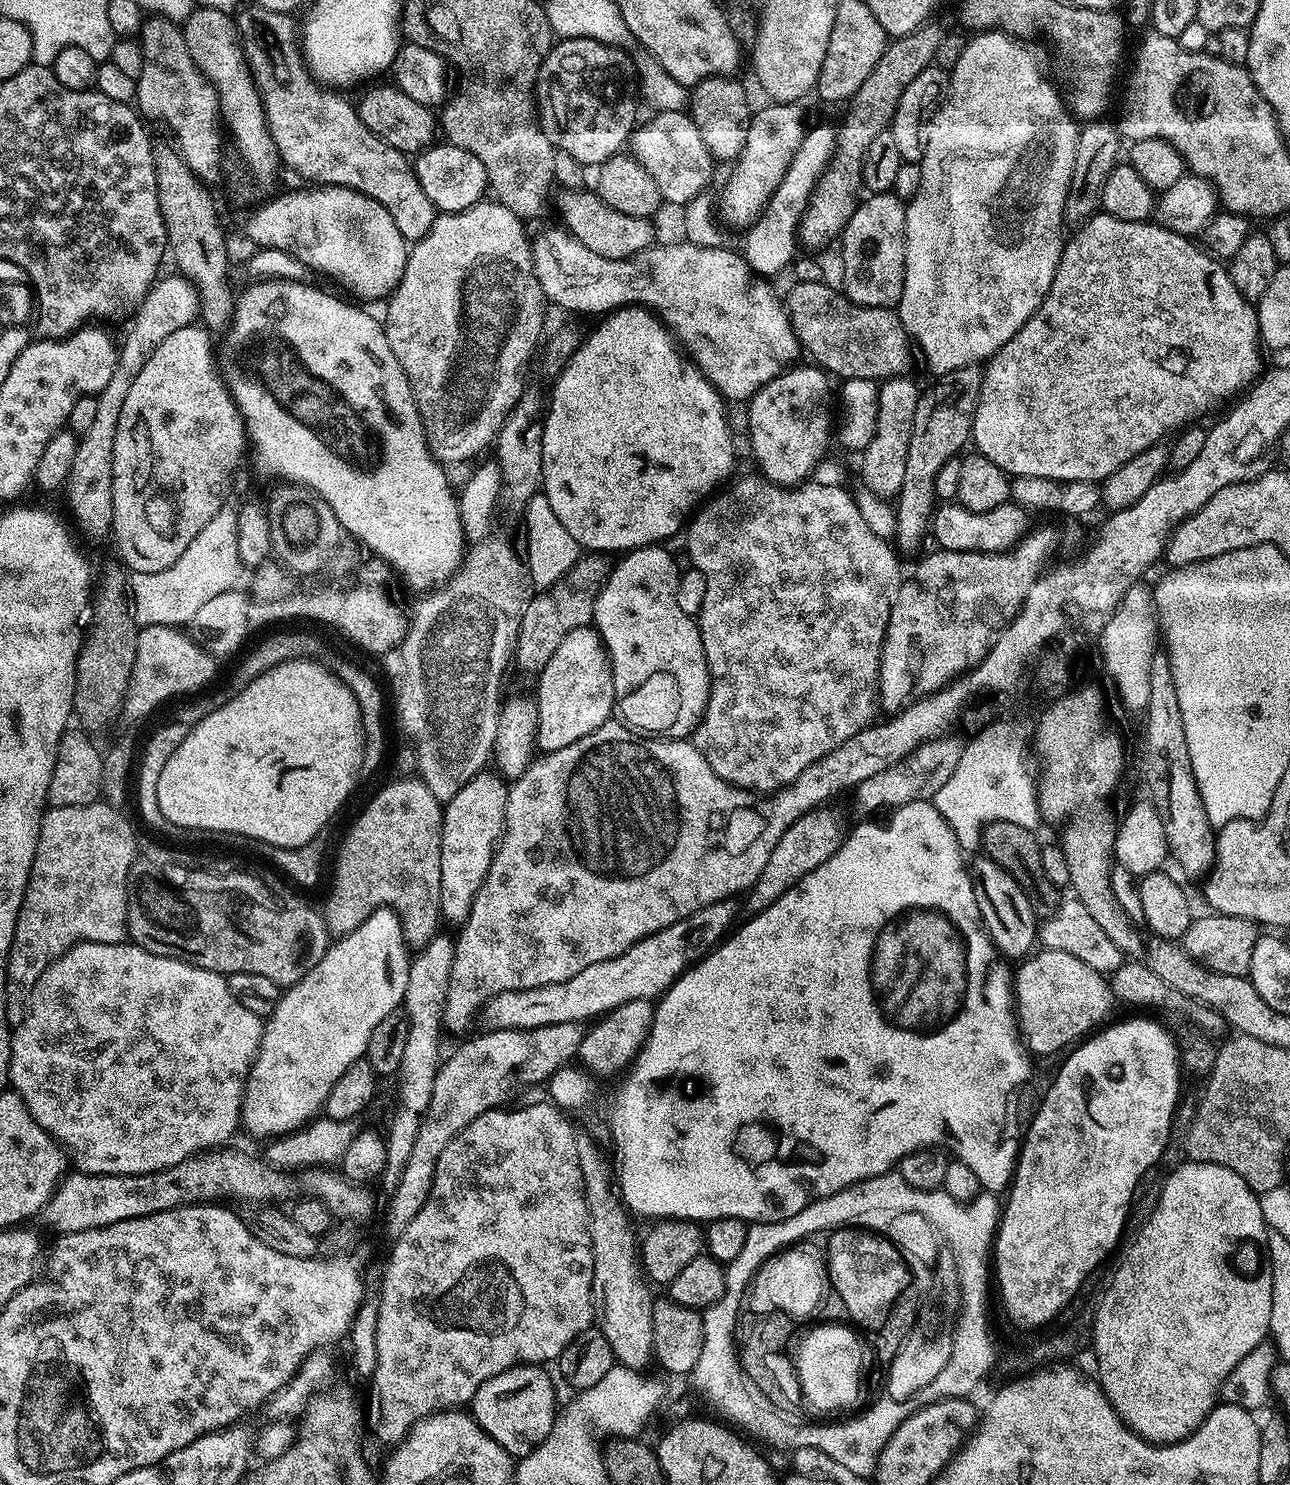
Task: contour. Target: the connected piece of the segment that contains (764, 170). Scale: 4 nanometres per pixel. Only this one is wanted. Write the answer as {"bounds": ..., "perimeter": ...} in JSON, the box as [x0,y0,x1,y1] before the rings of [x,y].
{"bounds":[724,103,806,225],"perimeter":[[[769,103],[769,108],[757,107],[746,134],[746,146],[735,161],[736,173],[724,188],[724,212],[736,224],[751,225],[756,221],[775,188],[786,173],[788,163],[794,158],[800,140],[806,133],[806,125],[800,121],[799,103]]]}

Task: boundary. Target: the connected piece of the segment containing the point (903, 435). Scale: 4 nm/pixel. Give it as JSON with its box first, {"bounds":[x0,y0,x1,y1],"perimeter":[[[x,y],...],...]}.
{"bounds":[860,375,922,498],"perimeter":[[[907,375],[891,376],[879,385],[877,394],[877,425],[869,445],[864,448],[860,460],[860,480],[874,494],[883,498],[895,497],[902,490],[902,478],[906,478],[906,453],[910,451],[910,430],[914,430],[914,410],[922,395]]]}

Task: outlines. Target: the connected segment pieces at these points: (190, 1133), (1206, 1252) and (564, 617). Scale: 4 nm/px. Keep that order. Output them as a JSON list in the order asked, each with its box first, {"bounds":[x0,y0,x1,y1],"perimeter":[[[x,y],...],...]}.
[{"bounds":[8,940,265,1176],"perimeter":[[[85,940],[81,943],[72,945],[67,948],[50,967],[44,971],[42,978],[38,978],[38,982],[32,991],[32,997],[28,999],[28,1013],[22,1018],[22,1022],[17,1028],[11,1029],[12,1034],[12,1053],[10,1054],[10,1066],[8,1067],[8,1078],[10,1081],[11,1091],[16,1092],[22,1098],[22,1102],[26,1102],[26,1106],[30,1110],[30,1114],[34,1118],[34,1122],[38,1122],[38,1126],[42,1126],[61,1145],[70,1153],[70,1160],[73,1165],[81,1172],[89,1172],[95,1176],[137,1176],[138,1174],[146,1174],[147,1172],[161,1172],[170,1166],[178,1166],[184,1160],[197,1157],[207,1153],[209,1150],[219,1149],[220,1144],[224,1144],[236,1132],[236,1127],[241,1127],[242,1113],[244,1110],[244,1099],[246,1097],[246,1089],[249,1083],[249,1073],[252,1071],[256,1056],[260,1053],[260,1047],[263,1042],[265,1032],[265,1021],[258,1014],[254,1014],[254,1010],[246,1010],[246,1006],[242,1006],[242,1002],[238,1002],[238,998],[234,998],[234,994],[230,994],[230,986],[227,979],[219,972],[211,972],[205,968],[199,968],[193,964],[188,964],[184,960],[175,960],[169,956],[156,956],[150,950],[139,948],[137,944],[125,942],[123,944],[104,944],[100,940]]]},{"bounds":[1091,1162,1271,1444],"perimeter":[[[1183,1162],[1167,1177],[1162,1180],[1158,1206],[1152,1211],[1152,1217],[1140,1227],[1140,1231],[1131,1237],[1132,1245],[1124,1252],[1116,1273],[1110,1276],[1108,1291],[1104,1293],[1100,1308],[1096,1311],[1096,1321],[1092,1327],[1091,1351],[1096,1351],[1096,1372],[1100,1389],[1114,1406],[1114,1410],[1124,1420],[1125,1424],[1137,1432],[1144,1440],[1152,1444],[1176,1444],[1179,1440],[1187,1440],[1198,1426],[1218,1403],[1222,1382],[1254,1350],[1258,1345],[1269,1339],[1268,1327],[1271,1314],[1271,1272],[1264,1266],[1261,1267],[1260,1276],[1239,1276],[1232,1265],[1232,1259],[1240,1252],[1243,1244],[1248,1244],[1252,1236],[1258,1245],[1264,1246],[1267,1242],[1269,1226],[1263,1220],[1260,1196],[1234,1172],[1226,1166],[1218,1164],[1202,1164],[1196,1162]]]},{"bounds":[514,554,610,677],"perimeter":[[[584,554],[571,571],[557,584],[537,591],[524,606],[522,626],[514,645],[514,664],[526,675],[535,677],[550,662],[550,658],[562,646],[562,638],[570,630],[589,627],[593,623],[592,615],[596,605],[596,596],[600,586],[608,579],[610,560],[604,554]]]}]

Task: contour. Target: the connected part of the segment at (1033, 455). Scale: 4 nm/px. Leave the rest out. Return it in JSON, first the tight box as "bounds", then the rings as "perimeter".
{"bounds":[971,214,1262,482],"perimeter":[[[1097,214],[1091,216],[1086,223],[1079,225],[1075,229],[1076,232],[1067,237],[1064,245],[1064,252],[1060,256],[1060,261],[1056,267],[1054,274],[1054,282],[1050,286],[1050,290],[1046,294],[1046,298],[1042,302],[1042,306],[1038,306],[1038,310],[1032,315],[1027,322],[1020,327],[1018,334],[1014,334],[1014,338],[1010,338],[1010,342],[1006,342],[1006,346],[1002,346],[997,350],[995,356],[987,361],[984,368],[984,381],[980,387],[980,397],[978,398],[978,406],[976,413],[972,419],[972,435],[971,443],[974,445],[975,451],[980,452],[986,458],[990,458],[990,462],[994,462],[994,466],[1004,469],[1009,477],[1017,476],[1037,476],[1038,478],[1050,478],[1051,480],[1095,480],[1103,482],[1110,474],[1114,474],[1114,470],[1118,470],[1118,466],[1122,466],[1126,462],[1130,462],[1130,458],[1134,458],[1138,454],[1142,454],[1142,450],[1146,450],[1152,444],[1159,444],[1165,439],[1164,432],[1168,432],[1171,428],[1180,430],[1187,425],[1200,410],[1200,404],[1208,404],[1212,400],[1212,396],[1228,396],[1231,392],[1239,393],[1241,390],[1247,389],[1249,385],[1257,379],[1260,368],[1260,352],[1262,345],[1260,343],[1260,331],[1258,330],[1258,322],[1256,321],[1256,309],[1254,304],[1247,300],[1238,288],[1234,286],[1231,280],[1229,269],[1211,252],[1200,248],[1195,243],[1195,239],[1183,236],[1177,232],[1172,232],[1165,228],[1159,222],[1126,222],[1122,218],[1114,218],[1107,214]]]}

